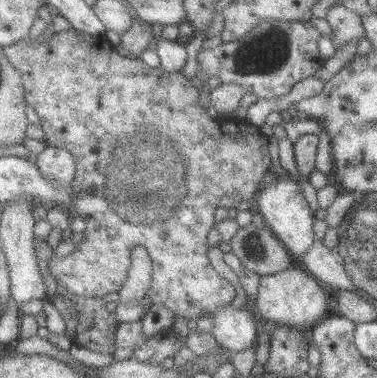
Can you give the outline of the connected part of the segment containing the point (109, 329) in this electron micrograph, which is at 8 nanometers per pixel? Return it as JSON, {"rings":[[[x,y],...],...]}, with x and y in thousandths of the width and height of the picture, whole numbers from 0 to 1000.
{"rings":[[[95,632],[101,693],[117,728],[122,749],[122,786],[138,796],[138,807],[149,810],[170,847],[175,847],[172,878],[175,889],[191,899],[196,910],[249,926],[268,934],[300,931],[300,921],[310,915],[310,878],[316,876],[321,847],[302,823],[302,807],[284,802],[271,786],[220,786],[186,772],[167,751],[146,741],[135,722],[130,693],[141,685],[143,659],[133,651],[133,640],[122,632]]]}

